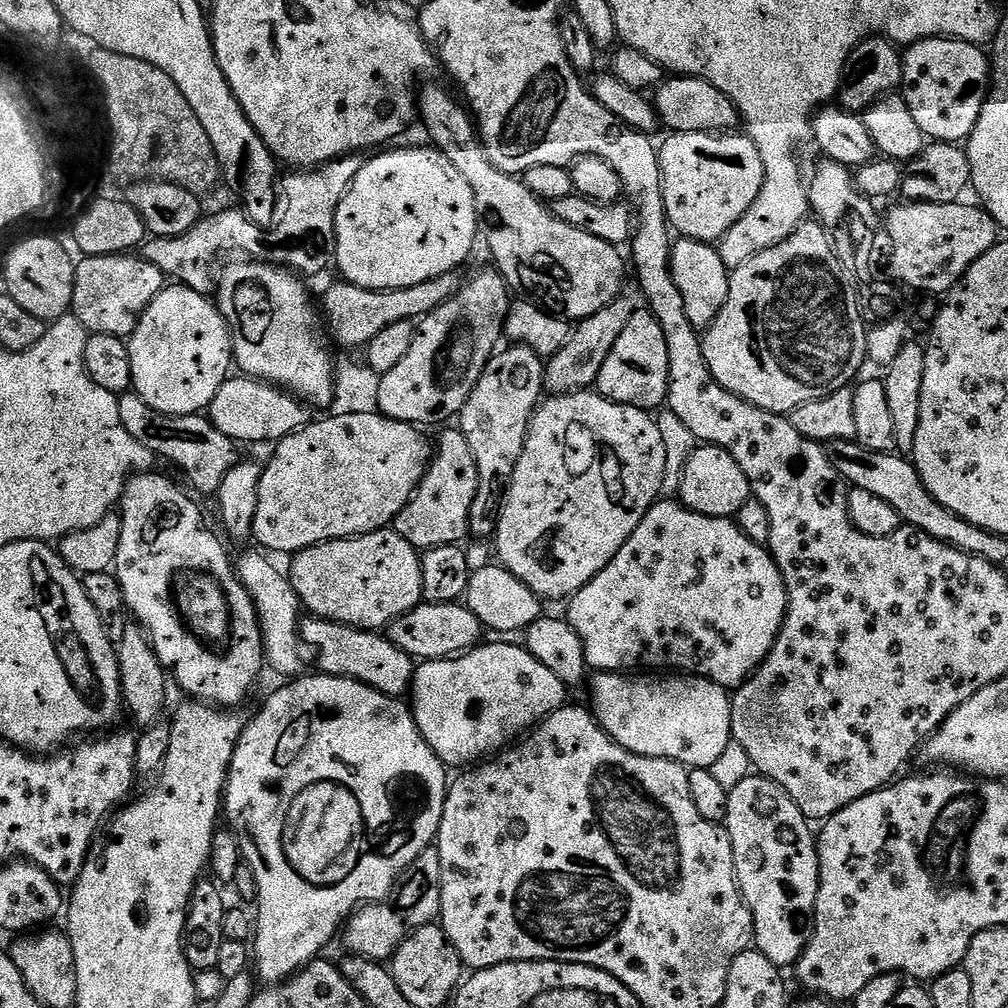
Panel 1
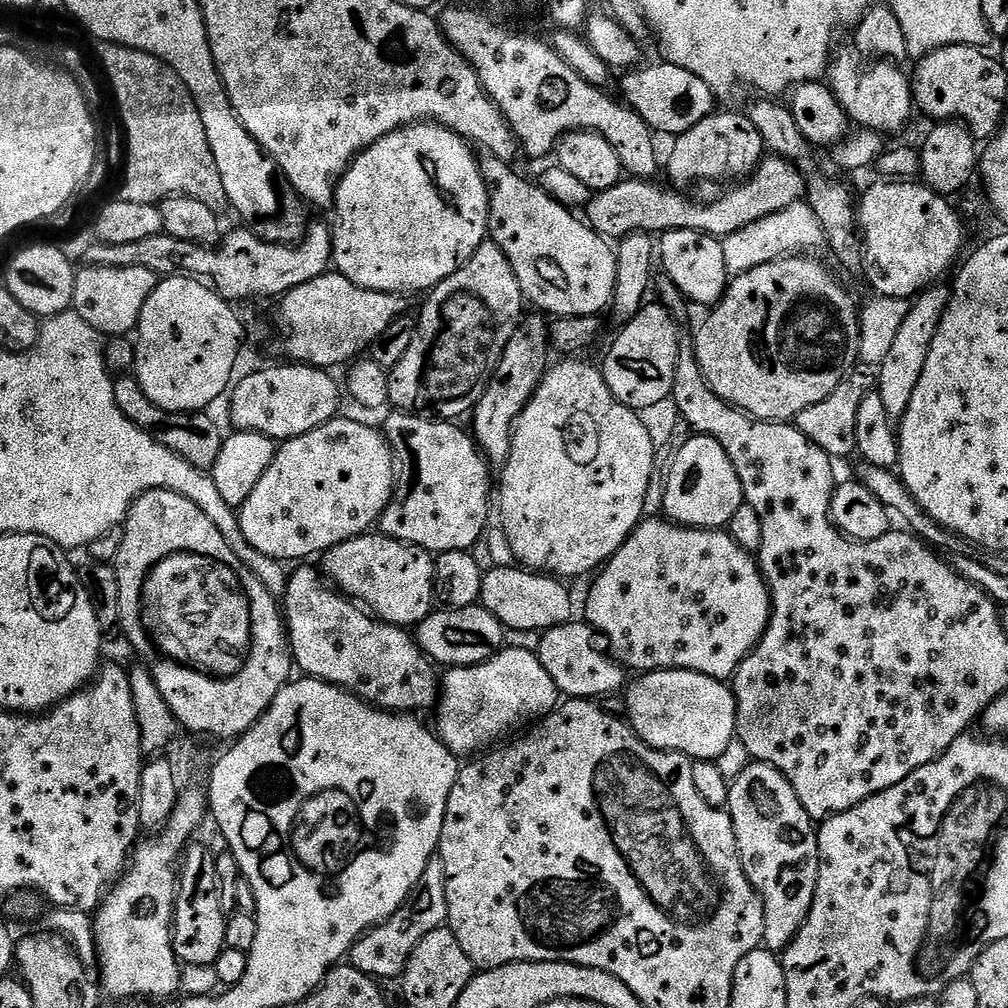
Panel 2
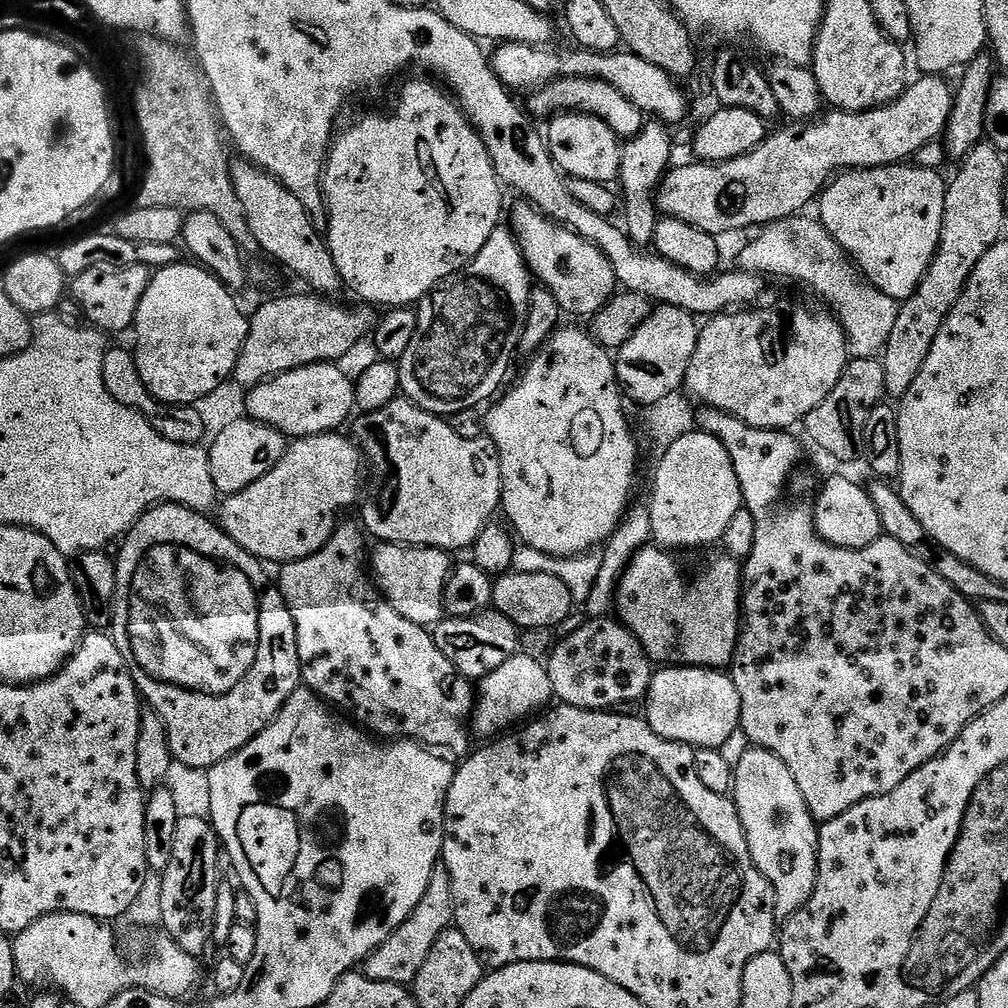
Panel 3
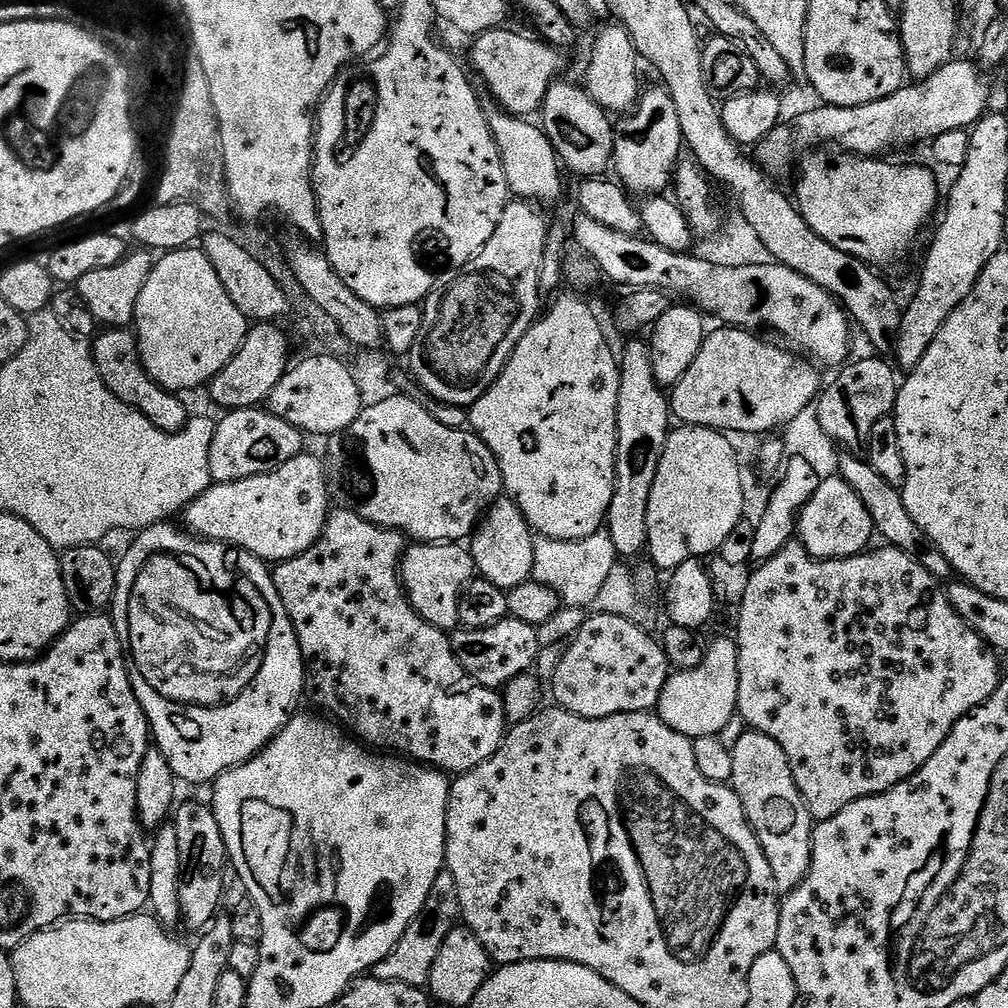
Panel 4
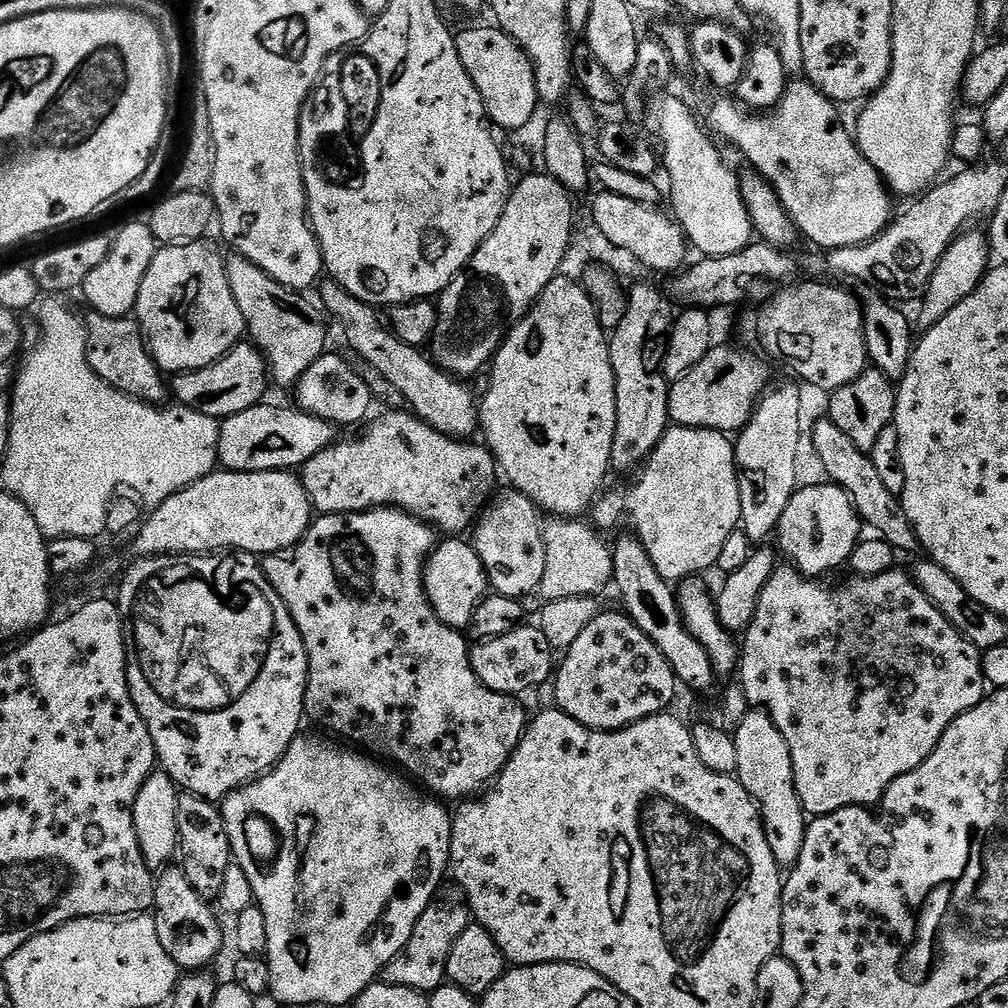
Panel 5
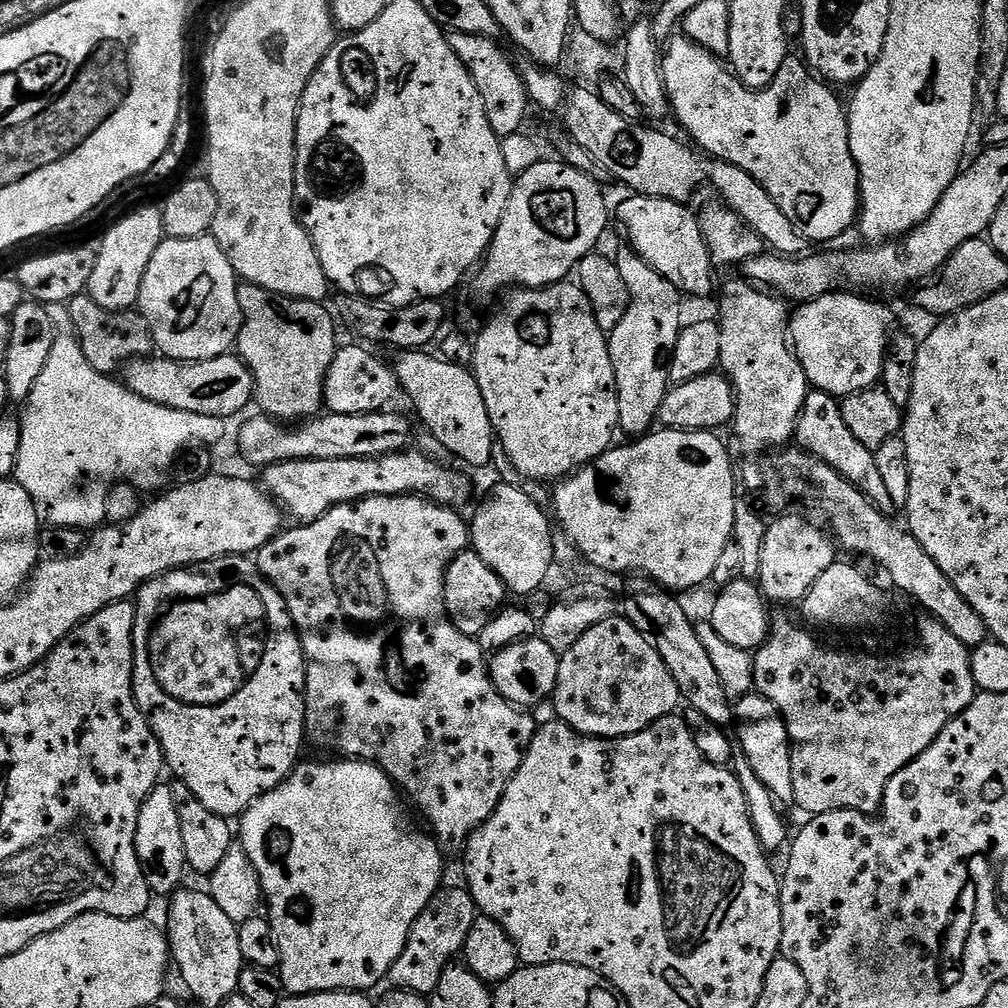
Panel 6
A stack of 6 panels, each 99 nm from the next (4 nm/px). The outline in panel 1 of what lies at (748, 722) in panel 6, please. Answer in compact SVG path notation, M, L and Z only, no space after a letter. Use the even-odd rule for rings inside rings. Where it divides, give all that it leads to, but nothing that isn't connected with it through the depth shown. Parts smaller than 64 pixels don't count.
M751 774L736 785L728 794L728 818L726 827L734 846L734 866L740 893L754 922L755 951L766 954L777 966L795 965L804 953L816 915L816 895L820 885L820 863L816 853L817 837L813 825L798 810L798 806L786 794L786 790L772 780L759 774Z

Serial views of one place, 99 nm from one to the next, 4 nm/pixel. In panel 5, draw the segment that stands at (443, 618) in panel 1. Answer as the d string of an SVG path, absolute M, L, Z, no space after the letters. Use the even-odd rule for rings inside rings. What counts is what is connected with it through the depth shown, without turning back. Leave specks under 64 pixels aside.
M521 626L510 630L510 634L502 634L502 638L481 640L471 645L468 657L472 663L474 674L487 688L501 692L507 696L523 697L523 692L531 693L542 682L554 674L554 649L546 642L546 634L542 634L539 626Z

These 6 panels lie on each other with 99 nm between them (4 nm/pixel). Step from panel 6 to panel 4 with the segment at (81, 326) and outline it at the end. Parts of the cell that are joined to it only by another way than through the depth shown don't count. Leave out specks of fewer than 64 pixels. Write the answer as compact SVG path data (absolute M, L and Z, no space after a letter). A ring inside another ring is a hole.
M108 328L101 332L104 333L97 340L91 341L92 357L110 394L126 402L126 406L138 410L138 414L150 418L150 422L154 422L158 430L177 433L186 428L190 411L188 412L187 406L180 401L183 399L177 393L168 392L158 382L154 382L154 378L150 378L150 374L144 369L144 363L140 361L135 331L128 328Z

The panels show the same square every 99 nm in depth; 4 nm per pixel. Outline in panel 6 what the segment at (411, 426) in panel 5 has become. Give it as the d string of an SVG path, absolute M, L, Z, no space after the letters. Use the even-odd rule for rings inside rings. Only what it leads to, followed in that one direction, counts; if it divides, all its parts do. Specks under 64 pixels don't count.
M415 450L395 452L389 456L374 458L346 458L345 460L287 460L285 464L269 464L263 469L262 487L281 509L293 521L300 524L312 524L322 518L334 506L353 504L356 500L365 500L368 496L407 496L415 494L435 500L437 504L460 506L468 496L468 480L460 472L448 468L443 463L436 463Z

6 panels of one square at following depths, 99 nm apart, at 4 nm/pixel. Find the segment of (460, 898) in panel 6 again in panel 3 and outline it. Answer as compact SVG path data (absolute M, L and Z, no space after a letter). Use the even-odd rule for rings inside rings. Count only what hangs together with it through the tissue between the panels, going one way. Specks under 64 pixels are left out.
M438 866L432 872L430 886L426 886L426 894L422 894L422 902L418 902L414 914L410 918L406 918L406 922L402 922L402 926L398 926L398 930L394 930L394 934L390 938L386 938L386 942L382 942L382 946L378 946L378 950L374 950L368 955L368 959L362 965L364 975L378 982L394 982L411 986L418 978L418 970L422 970L422 962L426 962L426 958L430 958L430 950L434 950L434 942L438 942L438 938L445 930L453 927L453 914L454 894L450 874L443 866Z

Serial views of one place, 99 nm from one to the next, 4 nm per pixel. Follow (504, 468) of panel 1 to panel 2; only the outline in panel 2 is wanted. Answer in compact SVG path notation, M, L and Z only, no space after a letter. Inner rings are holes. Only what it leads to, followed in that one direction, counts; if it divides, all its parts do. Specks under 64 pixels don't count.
M525 315L515 334L506 342L506 350L482 394L474 411L471 413L471 435L480 446L489 465L503 466L508 463L512 453L512 434L516 430L516 419L530 402L530 398L544 381L544 374L550 367L550 324L543 315Z

